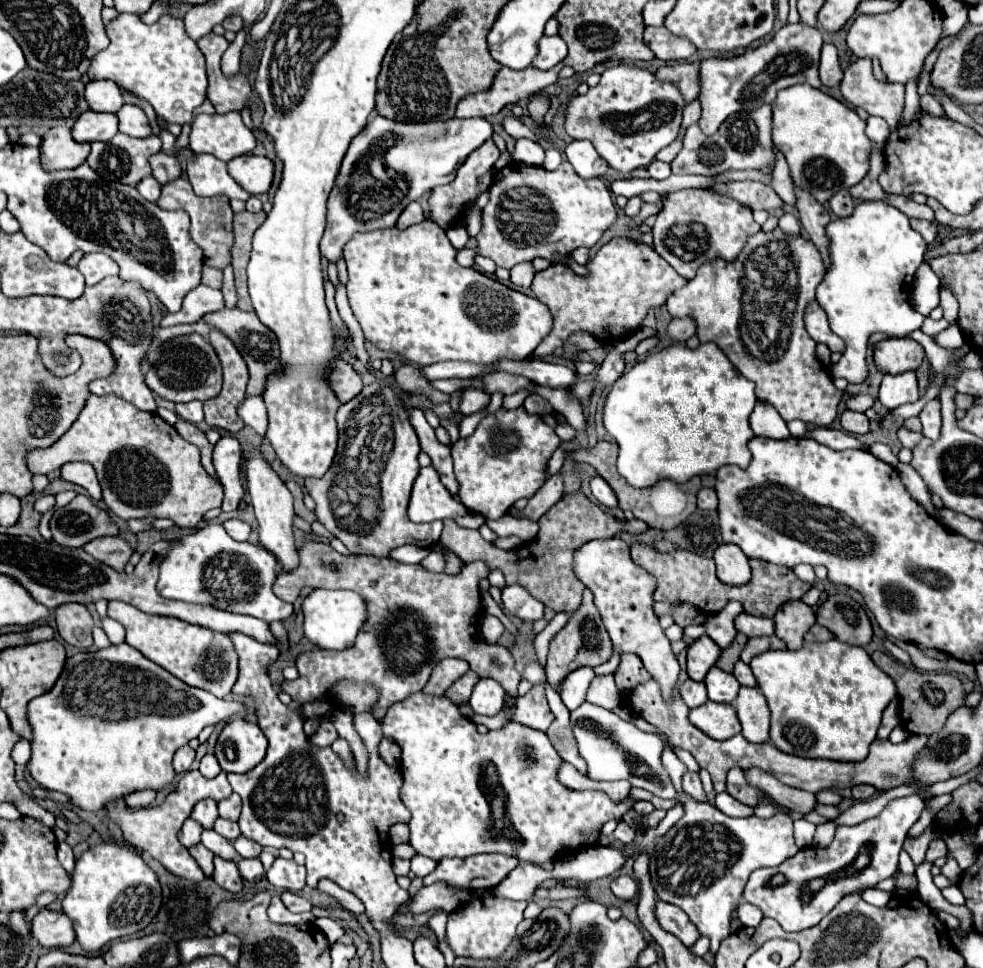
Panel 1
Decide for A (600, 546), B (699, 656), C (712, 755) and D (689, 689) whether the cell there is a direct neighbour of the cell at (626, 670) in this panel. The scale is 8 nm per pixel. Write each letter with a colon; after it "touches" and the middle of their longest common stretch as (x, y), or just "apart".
A: touches (640, 661)
B: apart
C: touches (636, 685)
D: apart

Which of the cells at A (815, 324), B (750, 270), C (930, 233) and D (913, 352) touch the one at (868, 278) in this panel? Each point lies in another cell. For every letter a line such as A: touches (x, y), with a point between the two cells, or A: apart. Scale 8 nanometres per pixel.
A: touches (829, 325)
B: touches (819, 284)
C: touches (917, 231)
D: touches (897, 337)

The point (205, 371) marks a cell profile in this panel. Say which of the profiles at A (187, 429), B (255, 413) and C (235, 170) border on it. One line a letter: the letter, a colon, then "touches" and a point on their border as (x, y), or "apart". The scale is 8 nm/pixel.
A: apart
B: apart
C: apart

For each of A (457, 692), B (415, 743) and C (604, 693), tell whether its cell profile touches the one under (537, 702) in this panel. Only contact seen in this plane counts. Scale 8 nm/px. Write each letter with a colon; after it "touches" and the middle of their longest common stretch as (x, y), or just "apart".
A: apart
B: touches (527, 726)
C: apart

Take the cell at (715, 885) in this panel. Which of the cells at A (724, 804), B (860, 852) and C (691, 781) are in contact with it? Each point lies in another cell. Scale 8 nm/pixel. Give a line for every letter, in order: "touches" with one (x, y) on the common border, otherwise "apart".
A: touches (731, 816)
B: touches (765, 866)
C: touches (689, 794)

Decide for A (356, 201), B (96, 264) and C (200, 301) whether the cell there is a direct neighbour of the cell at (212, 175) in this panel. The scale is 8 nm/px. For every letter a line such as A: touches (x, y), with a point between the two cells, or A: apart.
A: apart
B: apart
C: apart

